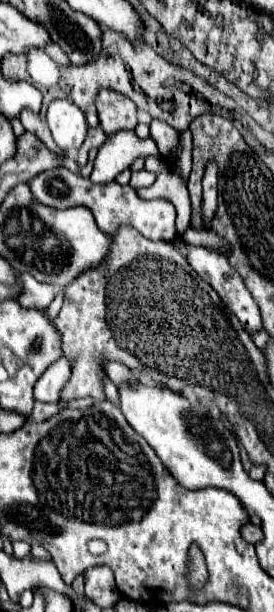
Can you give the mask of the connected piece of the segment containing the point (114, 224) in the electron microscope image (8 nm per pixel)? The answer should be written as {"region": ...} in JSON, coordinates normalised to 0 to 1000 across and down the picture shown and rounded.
{"region":[[[204,273],[204,276],[131,286],[109,296],[109,309],[153,335],[175,335],[197,342],[248,342],[248,338],[299,335],[299,338],[328,342],[358,374],[380,377],[387,384],[423,381],[423,374],[438,368],[482,368],[526,387],[540,387],[555,394],[628,394],[642,387],[642,368],[635,368],[642,342],[635,342],[635,335],[620,328],[591,328],[591,325],[533,328],[533,325],[504,322],[474,302],[431,302],[423,296],[387,299],[387,302],[343,302],[328,292],[307,292],[234,273]]]}

